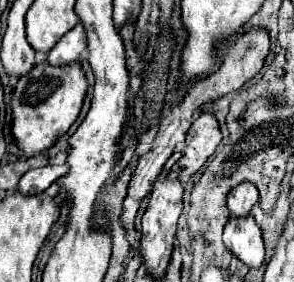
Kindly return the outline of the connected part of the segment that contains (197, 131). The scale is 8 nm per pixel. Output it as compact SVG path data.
M199 114L197 120L191 124L189 132L187 132L187 148L185 154L181 156L179 152L174 152L173 156L167 160L162 175L166 176L171 172L171 168L179 166L179 170L185 170L189 176L197 174L201 170L201 166L205 164L205 160L215 152L215 148L221 142L221 132L219 132L219 124L215 120L213 114Z

